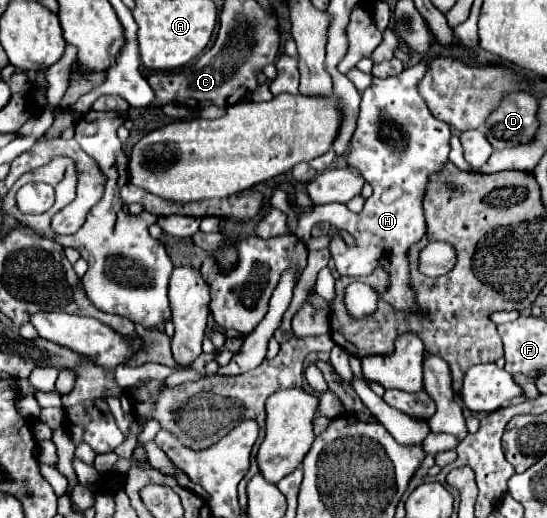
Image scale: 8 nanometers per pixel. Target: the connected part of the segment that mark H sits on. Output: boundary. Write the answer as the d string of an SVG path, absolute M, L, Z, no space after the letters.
M420 62L386 80L374 78L372 86L362 94L358 128L352 136L352 148L346 160L350 166L358 168L364 180L372 186L372 196L366 200L364 210L352 214L345 204L316 205L311 211L298 215L298 227L294 233L299 240L307 242L316 223L330 222L332 226L344 228L354 238L354 250L342 238L330 242L330 254L340 276L370 276L376 266L382 266L390 276L386 302L396 312L418 316L424 312L418 310L416 292L410 286L408 250L426 234L422 208L426 186L430 176L448 164L450 152L450 126L436 120L416 92L416 84L426 70L428 64Z

